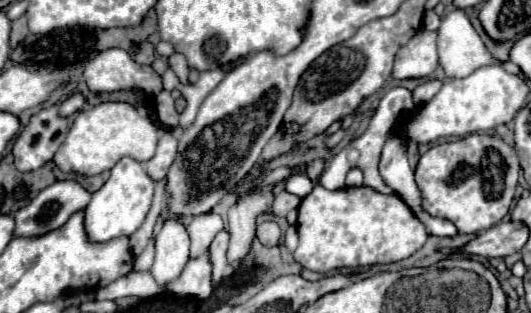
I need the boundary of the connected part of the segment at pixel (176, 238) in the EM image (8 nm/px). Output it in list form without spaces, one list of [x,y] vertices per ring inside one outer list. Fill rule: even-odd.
[[[170,217],[156,235],[156,257],[150,267],[152,277],[160,287],[172,283],[184,271],[190,259],[190,237],[180,217]]]

